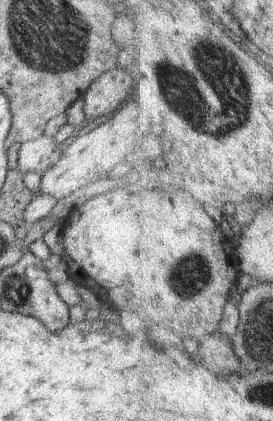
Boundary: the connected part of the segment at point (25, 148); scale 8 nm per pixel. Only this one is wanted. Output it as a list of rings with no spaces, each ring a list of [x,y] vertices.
[[[38,136],[20,145],[18,168],[22,175],[28,172],[41,174],[42,169],[48,169],[61,158],[61,147],[54,144],[54,136]]]

